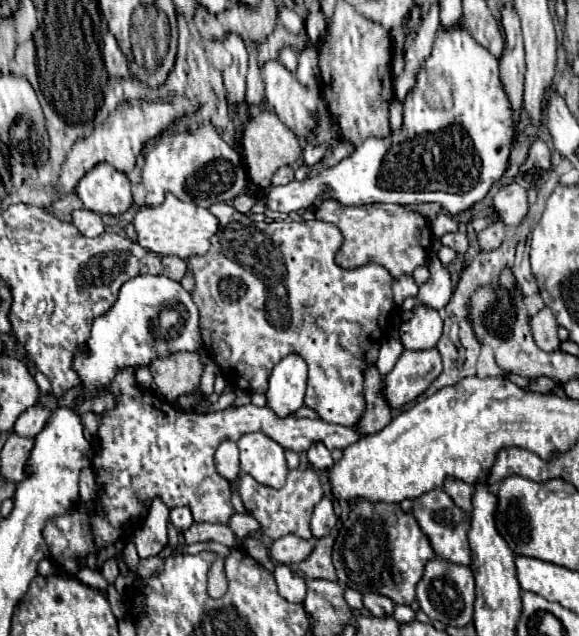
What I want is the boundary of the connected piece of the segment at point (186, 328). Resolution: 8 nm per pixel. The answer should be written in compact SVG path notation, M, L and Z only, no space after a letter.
M138 275L120 287L116 303L92 321L92 331L82 349L72 357L72 369L80 379L82 397L96 397L116 373L126 367L150 367L160 357L176 351L194 351L200 345L198 309L190 293L164 275Z

